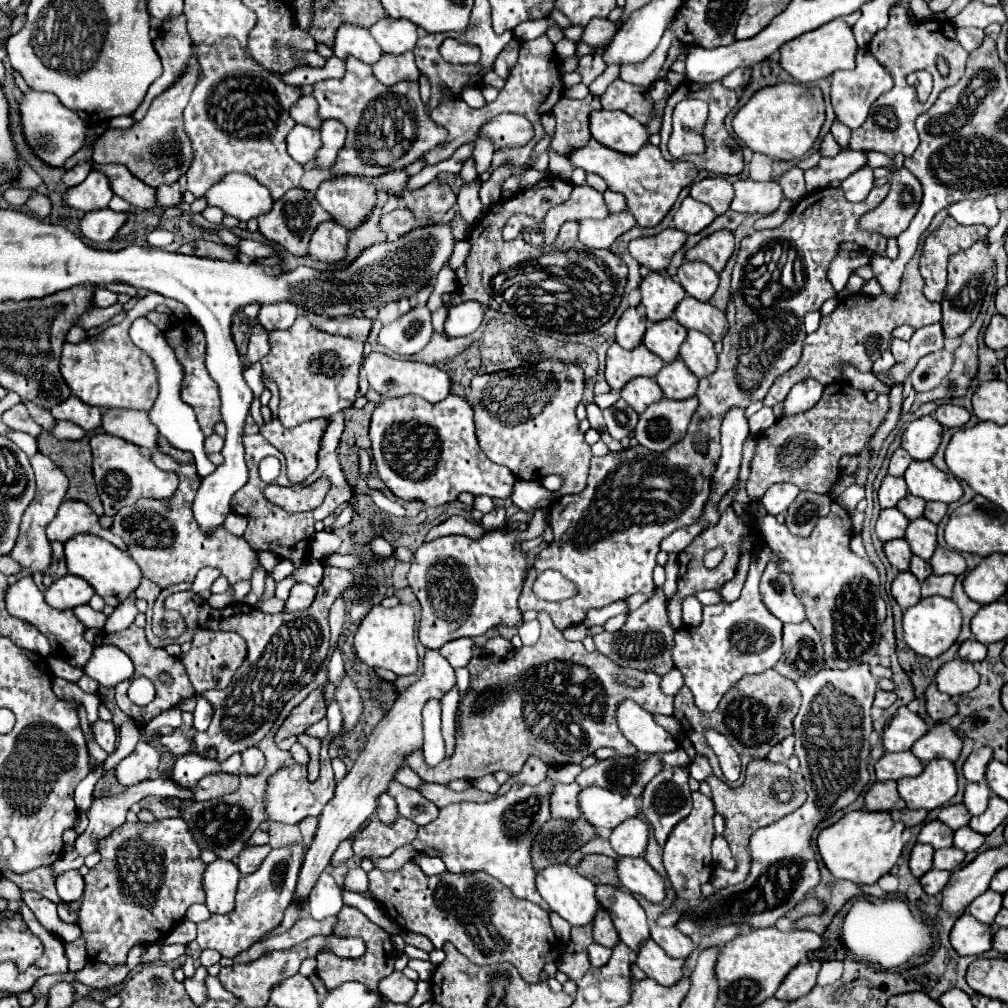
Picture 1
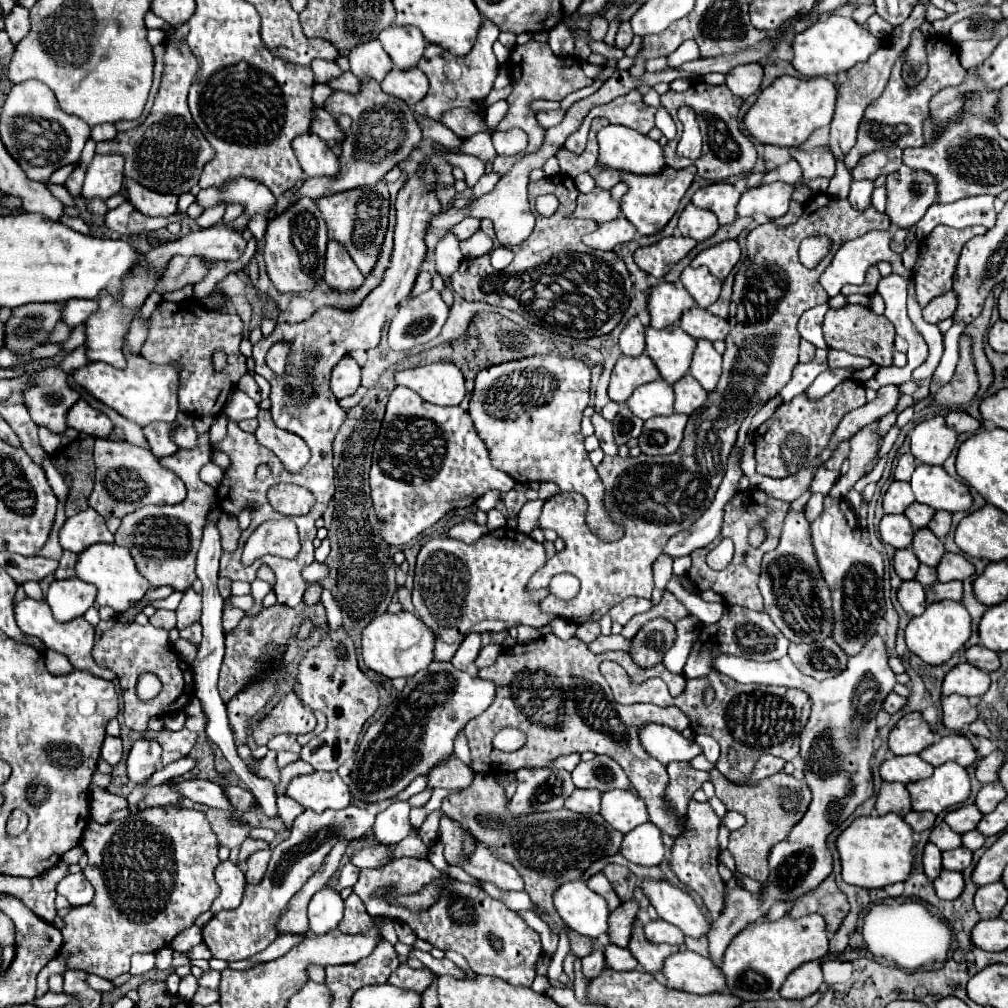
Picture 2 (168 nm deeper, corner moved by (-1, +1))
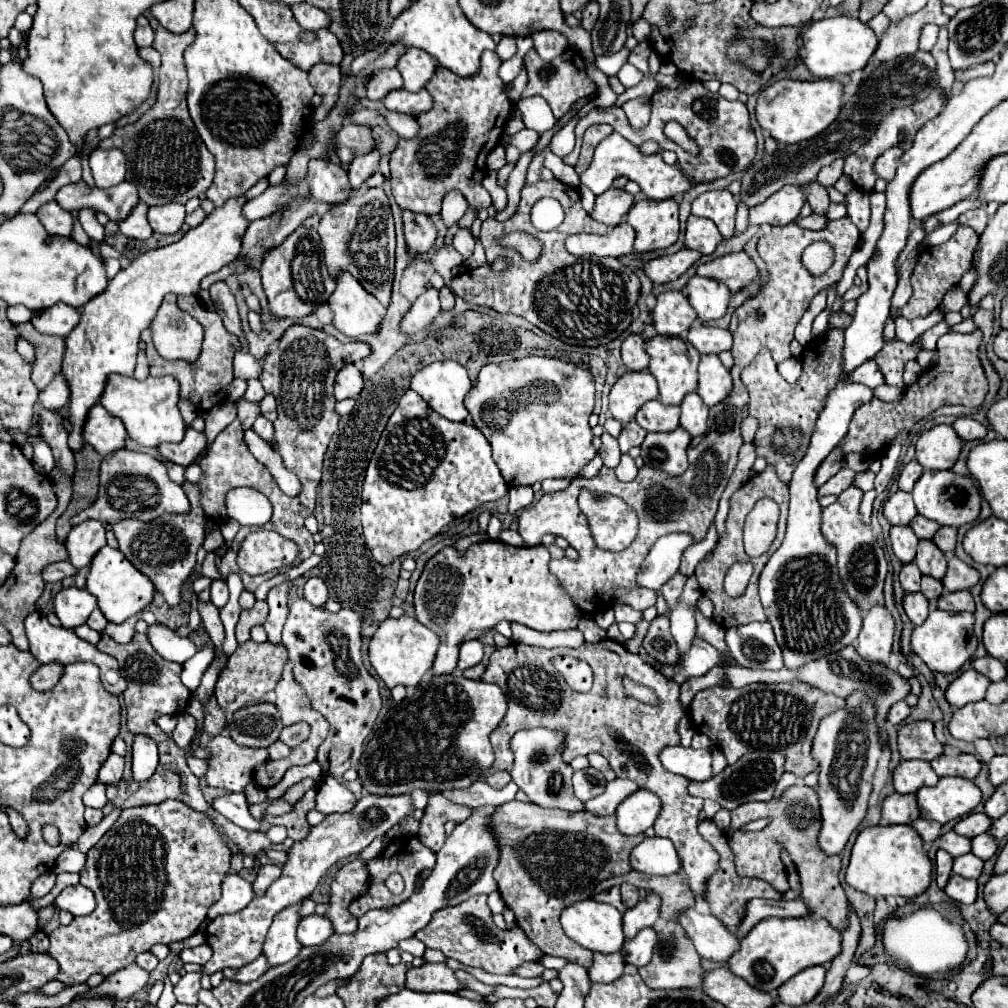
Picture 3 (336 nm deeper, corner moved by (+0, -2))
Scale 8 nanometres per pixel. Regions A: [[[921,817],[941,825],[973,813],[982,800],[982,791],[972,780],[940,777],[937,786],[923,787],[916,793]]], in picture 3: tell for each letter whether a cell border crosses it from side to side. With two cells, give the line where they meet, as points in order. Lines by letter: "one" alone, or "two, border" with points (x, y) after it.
A: one

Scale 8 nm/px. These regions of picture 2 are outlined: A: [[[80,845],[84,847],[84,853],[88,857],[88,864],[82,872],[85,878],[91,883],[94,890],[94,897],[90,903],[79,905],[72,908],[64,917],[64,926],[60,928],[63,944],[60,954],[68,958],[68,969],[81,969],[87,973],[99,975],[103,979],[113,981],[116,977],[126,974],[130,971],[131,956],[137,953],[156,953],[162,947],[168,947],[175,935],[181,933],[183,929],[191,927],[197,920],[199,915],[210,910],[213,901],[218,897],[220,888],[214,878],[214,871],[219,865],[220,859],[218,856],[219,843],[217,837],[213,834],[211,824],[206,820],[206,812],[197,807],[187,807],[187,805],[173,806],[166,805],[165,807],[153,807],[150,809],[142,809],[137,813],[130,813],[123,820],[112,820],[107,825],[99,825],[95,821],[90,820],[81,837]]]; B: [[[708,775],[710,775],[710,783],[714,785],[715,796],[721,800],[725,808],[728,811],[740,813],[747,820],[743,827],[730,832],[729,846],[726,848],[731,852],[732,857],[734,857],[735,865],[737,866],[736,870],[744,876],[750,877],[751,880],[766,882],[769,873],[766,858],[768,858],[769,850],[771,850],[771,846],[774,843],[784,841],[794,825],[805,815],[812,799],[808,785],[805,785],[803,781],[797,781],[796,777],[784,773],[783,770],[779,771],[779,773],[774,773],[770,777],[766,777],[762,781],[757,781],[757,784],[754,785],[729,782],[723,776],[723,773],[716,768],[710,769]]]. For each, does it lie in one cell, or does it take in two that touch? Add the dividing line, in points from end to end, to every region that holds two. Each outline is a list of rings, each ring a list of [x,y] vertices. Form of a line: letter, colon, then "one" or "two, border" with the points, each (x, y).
A: one
B: one

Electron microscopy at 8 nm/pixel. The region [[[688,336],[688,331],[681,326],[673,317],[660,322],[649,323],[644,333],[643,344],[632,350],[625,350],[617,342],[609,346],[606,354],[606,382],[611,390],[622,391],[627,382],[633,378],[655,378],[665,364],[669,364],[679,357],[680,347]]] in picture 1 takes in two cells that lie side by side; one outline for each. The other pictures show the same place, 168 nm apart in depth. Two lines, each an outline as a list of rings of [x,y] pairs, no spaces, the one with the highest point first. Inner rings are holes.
[[[673,317],[660,322],[649,323],[642,342],[650,352],[669,364],[679,357],[680,347],[688,336],[688,331]]]
[[[613,342],[606,354],[605,366],[605,378],[611,390],[622,391],[633,378],[655,378],[665,362],[650,352],[644,344],[625,350],[617,342]]]

